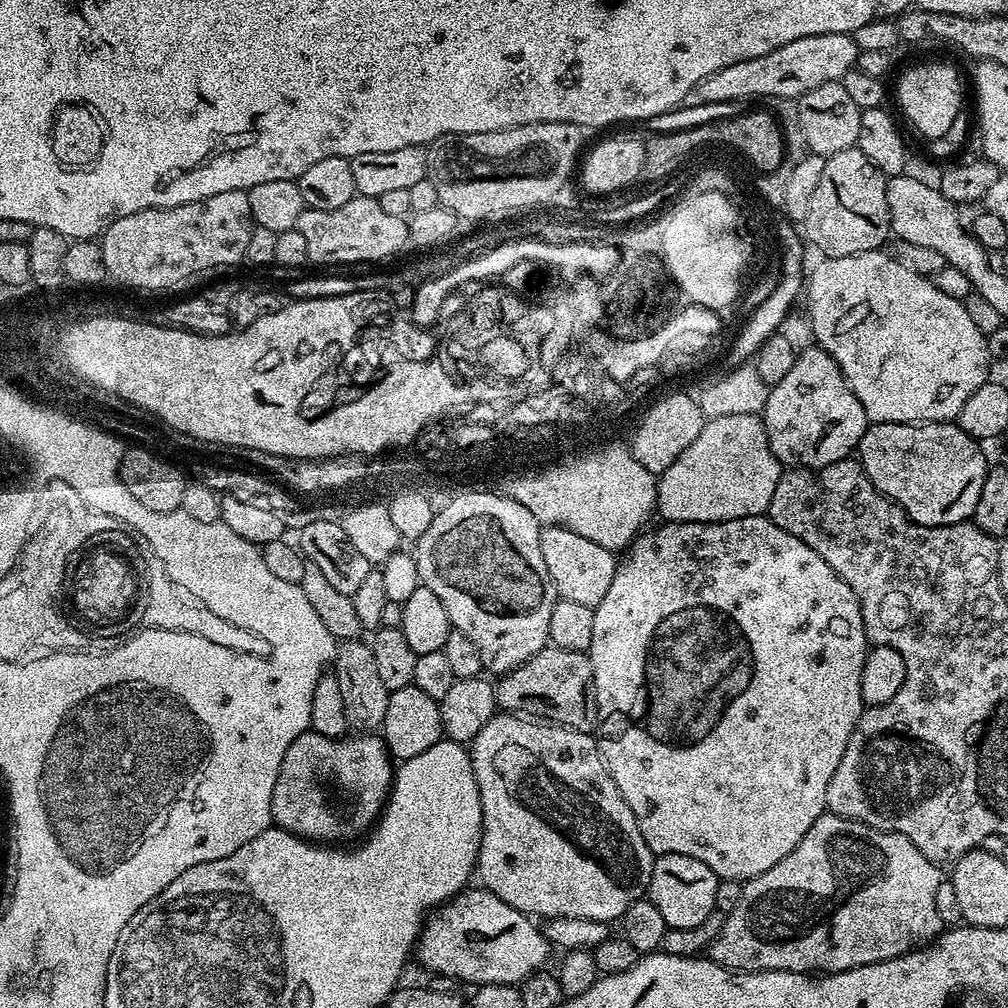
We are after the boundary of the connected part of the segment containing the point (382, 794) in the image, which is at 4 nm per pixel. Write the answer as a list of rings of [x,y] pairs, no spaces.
[[[309,730],[290,742],[290,750],[286,750],[282,758],[280,773],[274,782],[272,823],[275,827],[301,836],[306,842],[319,842],[324,846],[359,841],[384,811],[393,779],[394,760],[379,735],[349,734],[343,738],[333,738]]]

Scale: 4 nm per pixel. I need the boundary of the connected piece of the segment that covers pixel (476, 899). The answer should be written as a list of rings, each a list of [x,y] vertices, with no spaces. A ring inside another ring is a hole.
[[[483,886],[472,887],[465,887],[427,917],[414,949],[415,959],[420,959],[421,966],[429,968],[429,973],[471,986],[519,986],[547,965],[544,963],[550,951],[548,940],[527,912],[514,910],[514,906],[502,902],[502,898]]]

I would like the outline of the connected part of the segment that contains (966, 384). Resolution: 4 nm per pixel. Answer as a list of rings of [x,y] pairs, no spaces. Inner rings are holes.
[[[877,250],[875,252],[863,252],[862,254],[854,254],[853,256],[830,256],[827,258],[820,258],[816,265],[811,265],[810,271],[806,276],[806,298],[808,296],[808,324],[812,327],[812,336],[817,345],[825,348],[834,358],[834,362],[838,362],[838,366],[842,370],[842,374],[846,378],[846,382],[850,386],[852,393],[858,398],[858,402],[862,402],[862,410],[866,410],[869,421],[873,424],[943,424],[945,422],[952,422],[959,417],[962,406],[966,406],[966,398],[970,398],[970,394],[974,394],[974,390],[978,390],[978,386],[989,383],[990,376],[988,376],[988,364],[990,365],[990,357],[988,355],[988,341],[982,334],[982,330],[978,330],[978,326],[974,326],[974,316],[966,314],[963,303],[961,301],[950,298],[950,294],[942,294],[942,290],[938,290],[938,286],[932,284],[929,277],[923,276],[922,273],[915,272],[903,260],[890,254],[887,256],[887,251]]]

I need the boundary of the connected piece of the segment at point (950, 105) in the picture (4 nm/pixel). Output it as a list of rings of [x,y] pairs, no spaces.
[[[916,64],[900,76],[896,84],[896,100],[900,103],[899,115],[912,123],[912,128],[925,141],[942,138],[954,123],[954,118],[965,111],[964,84],[960,72],[952,64]]]

